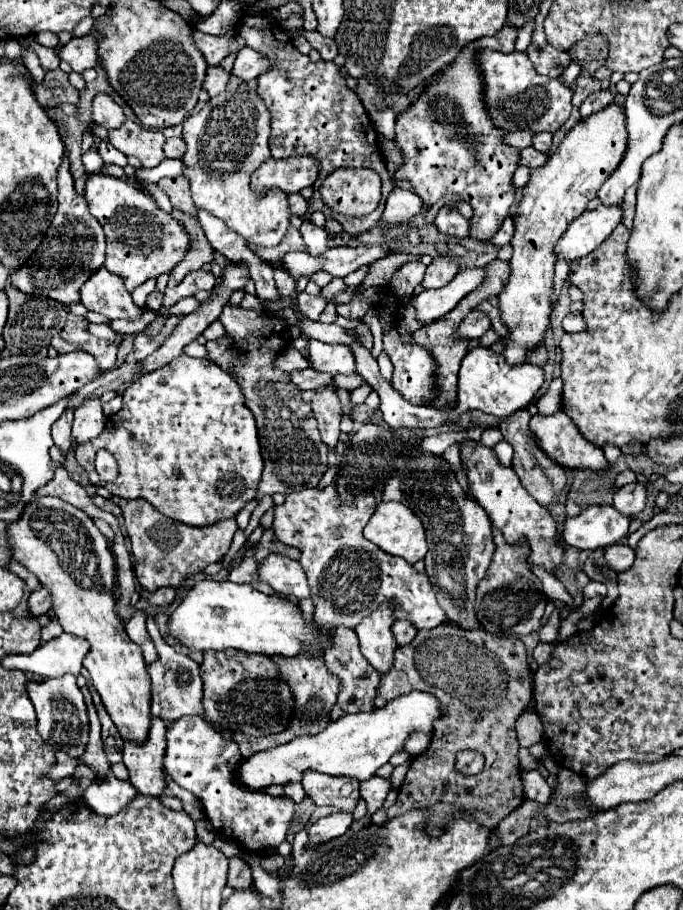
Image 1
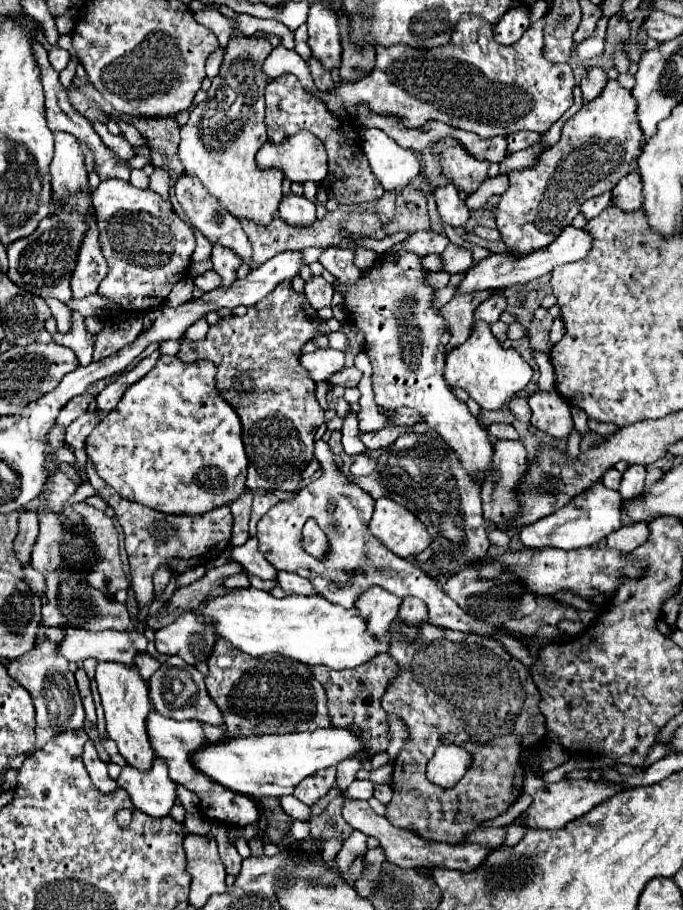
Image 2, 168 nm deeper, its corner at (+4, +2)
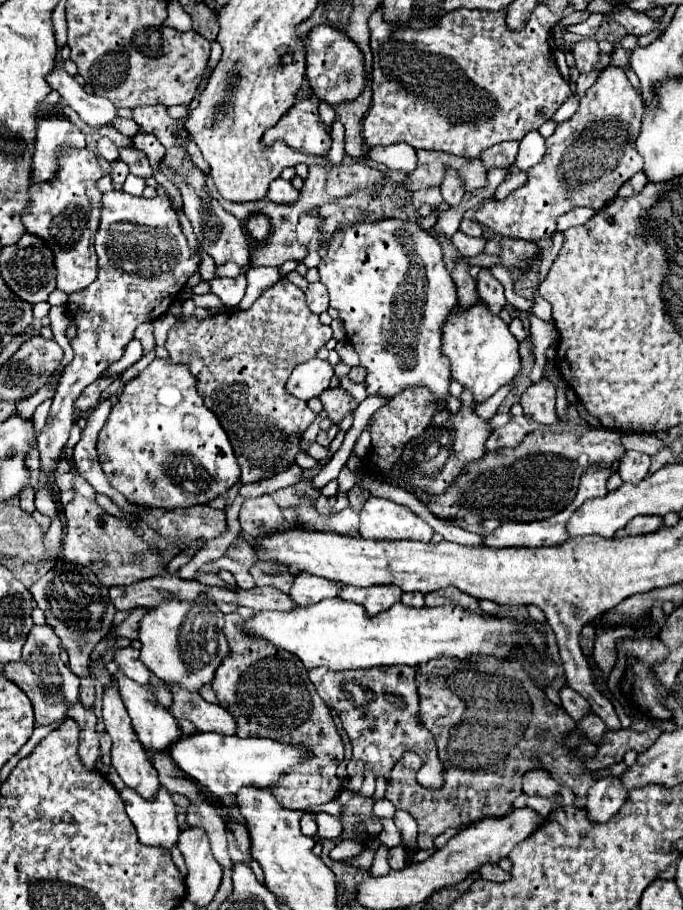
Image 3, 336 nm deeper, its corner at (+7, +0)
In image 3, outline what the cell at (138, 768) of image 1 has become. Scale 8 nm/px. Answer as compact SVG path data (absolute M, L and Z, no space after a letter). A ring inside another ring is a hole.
M131 788L121 790L121 798L125 802L133 826L137 828L137 838L141 844L157 846L163 850L171 850L177 844L177 812L167 790L159 788L157 798L153 802L139 798L139 794L135 794Z

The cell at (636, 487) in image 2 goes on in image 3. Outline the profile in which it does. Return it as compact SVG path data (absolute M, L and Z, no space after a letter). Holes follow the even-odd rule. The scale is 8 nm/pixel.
M627 450L619 462L617 470L623 482L641 482L649 472L649 454Z

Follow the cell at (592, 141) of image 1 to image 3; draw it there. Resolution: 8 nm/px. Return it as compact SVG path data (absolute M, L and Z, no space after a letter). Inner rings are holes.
M607 66L599 74L597 82L581 96L577 112L569 120L559 122L555 132L545 140L547 152L539 164L531 166L527 182L515 192L511 192L505 200L483 202L481 208L477 210L477 222L491 228L499 236L537 242L541 238L553 236L557 218L577 206L589 206L595 212L599 212L609 200L617 196L621 184L643 168L643 158L635 150L641 116L643 116L643 100L637 94L637 90L629 84L625 70L619 66Z

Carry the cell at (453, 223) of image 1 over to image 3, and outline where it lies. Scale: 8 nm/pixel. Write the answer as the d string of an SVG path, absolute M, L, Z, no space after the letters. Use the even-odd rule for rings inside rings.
M447 168L445 170L447 174L443 176L443 182L441 182L441 194L443 194L443 200L449 204L449 206L457 206L465 194L465 186L459 178L459 172L453 170L453 168Z

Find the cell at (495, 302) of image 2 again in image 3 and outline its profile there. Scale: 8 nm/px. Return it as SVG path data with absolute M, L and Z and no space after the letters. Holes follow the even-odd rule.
M483 268L477 276L477 292L479 292L479 300L487 304L487 308L493 314L499 314L499 310L505 306L505 296L503 296L503 286L501 282L491 274L491 270Z

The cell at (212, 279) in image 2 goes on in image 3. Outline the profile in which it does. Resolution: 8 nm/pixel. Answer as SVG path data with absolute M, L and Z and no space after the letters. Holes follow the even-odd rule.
M239 274L237 278L213 278L209 284L211 284L211 292L217 294L227 308L237 306L245 296L245 288L247 288L245 274Z

